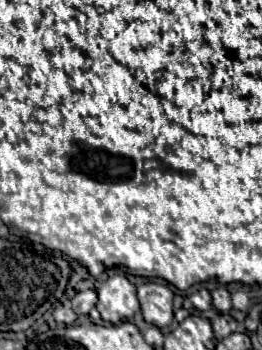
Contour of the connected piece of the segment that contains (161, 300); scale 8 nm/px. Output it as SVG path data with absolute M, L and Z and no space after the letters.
M142 283L138 287L138 301L142 307L144 319L160 329L168 327L174 319L172 299L174 299L174 293L166 285Z

